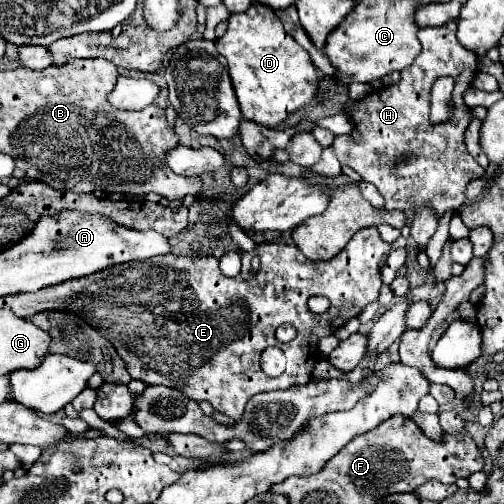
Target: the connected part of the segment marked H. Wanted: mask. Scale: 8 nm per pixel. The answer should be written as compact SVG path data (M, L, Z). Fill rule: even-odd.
M447 22L447 26L439 28L421 28L419 42L423 50L411 66L401 70L401 80L353 104L349 116L361 132L361 142L353 142L351 136L337 136L333 142L339 162L351 166L365 182L375 184L385 198L387 210L407 212L431 206L441 218L447 210L459 210L465 204L465 188L471 180L485 176L485 170L473 160L463 142L471 114L461 96L477 72L477 56L459 46L455 32L455 22ZM441 76L455 78L453 116L447 122L431 124L431 86ZM403 156L407 156L405 164L391 168L391 158Z

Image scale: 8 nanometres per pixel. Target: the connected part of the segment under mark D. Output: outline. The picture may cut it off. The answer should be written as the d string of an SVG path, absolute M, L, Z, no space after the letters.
M253 2L247 12L241 14L231 14L229 18L229 28L227 32L217 40L217 50L223 54L229 62L229 76L241 106L241 112L247 120L259 122L263 126L279 126L289 114L299 110L301 106L309 104L319 96L319 78L317 72L311 64L311 58L307 50L303 50L293 36L289 36L283 30L281 20L275 16L275 12L269 6L263 6L259 2Z

